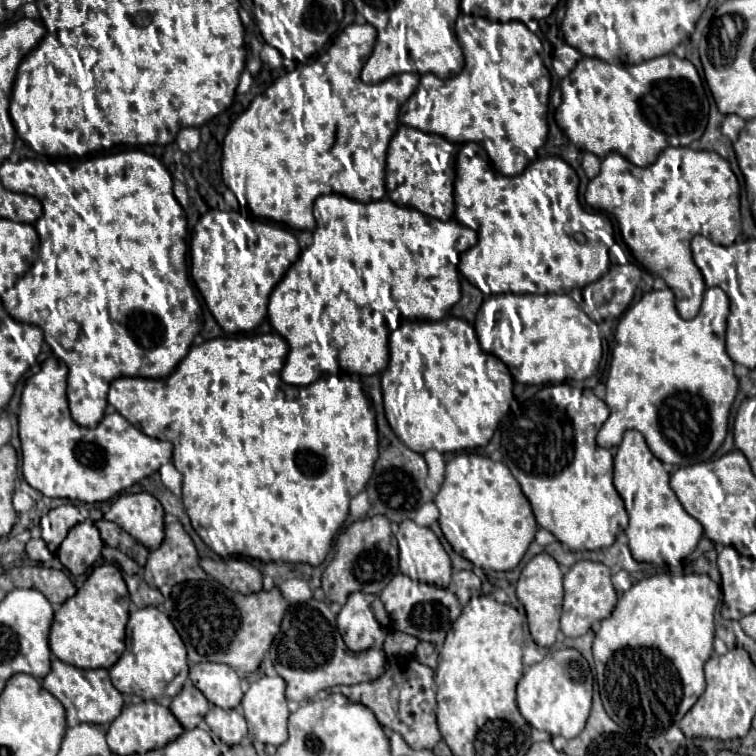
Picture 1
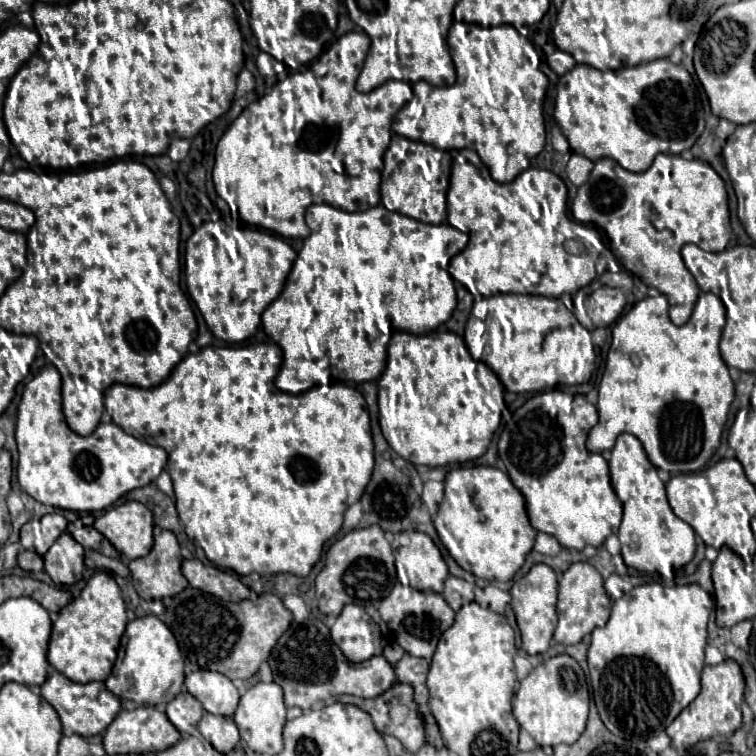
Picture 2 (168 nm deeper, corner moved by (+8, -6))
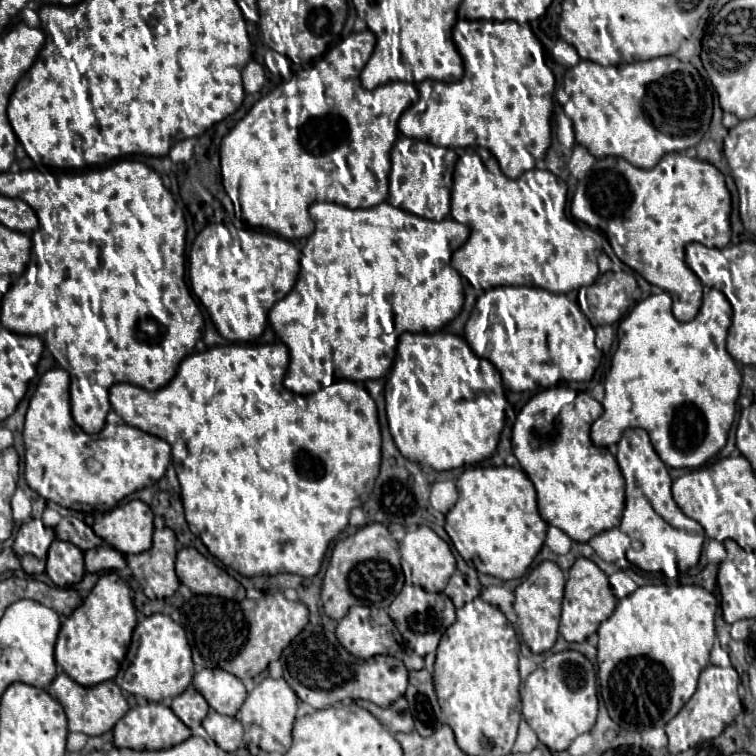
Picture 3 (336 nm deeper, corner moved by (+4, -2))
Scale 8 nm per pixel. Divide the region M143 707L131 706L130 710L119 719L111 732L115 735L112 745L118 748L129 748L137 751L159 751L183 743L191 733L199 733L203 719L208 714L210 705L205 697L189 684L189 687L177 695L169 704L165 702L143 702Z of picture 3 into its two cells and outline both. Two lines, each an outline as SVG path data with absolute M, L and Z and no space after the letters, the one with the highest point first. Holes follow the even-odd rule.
M189 684L189 687L177 695L169 703L170 709L173 713L191 729L193 733L199 733L201 731L201 724L203 719L208 714L210 705L207 704L205 697Z
M143 702L142 704L143 707L131 706L126 715L119 719L110 734L115 735L112 745L137 751L159 751L174 747L191 737L191 729L173 713L169 704L165 702Z

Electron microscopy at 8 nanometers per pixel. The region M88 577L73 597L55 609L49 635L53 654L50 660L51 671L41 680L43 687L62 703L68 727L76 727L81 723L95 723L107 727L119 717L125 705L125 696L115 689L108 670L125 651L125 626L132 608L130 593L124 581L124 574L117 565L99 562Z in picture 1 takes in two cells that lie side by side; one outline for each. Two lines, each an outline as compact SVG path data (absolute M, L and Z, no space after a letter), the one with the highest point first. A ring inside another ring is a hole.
M99 562L73 597L54 612L49 645L60 661L79 669L108 669L125 651L125 629L132 601L124 574L117 565Z
M52 656L51 671L42 678L43 687L62 703L66 712L66 725L76 727L81 723L95 723L107 727L119 717L125 705L125 696L115 689L108 669L79 669Z

